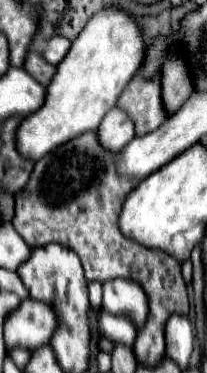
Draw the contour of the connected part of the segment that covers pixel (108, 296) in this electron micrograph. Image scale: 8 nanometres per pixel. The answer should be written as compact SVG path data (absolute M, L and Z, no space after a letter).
M112 279L102 283L102 289L102 309L106 313L124 313L136 323L138 329L144 325L144 319L148 317L148 299L144 299L144 291L140 291L136 283L128 283L128 279Z

